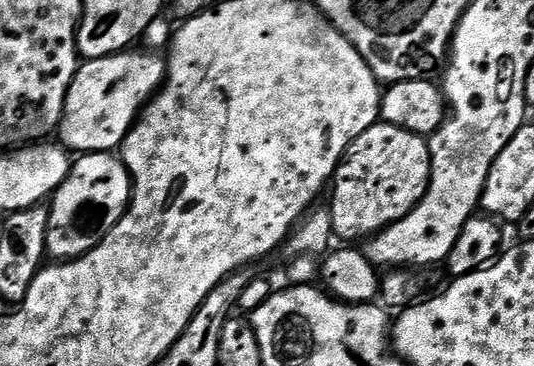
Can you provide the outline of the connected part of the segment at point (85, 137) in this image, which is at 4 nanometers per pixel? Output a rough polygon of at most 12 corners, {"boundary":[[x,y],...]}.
{"boundary":[[134,48],[83,61],[61,145],[117,151],[162,89],[166,58]]}

